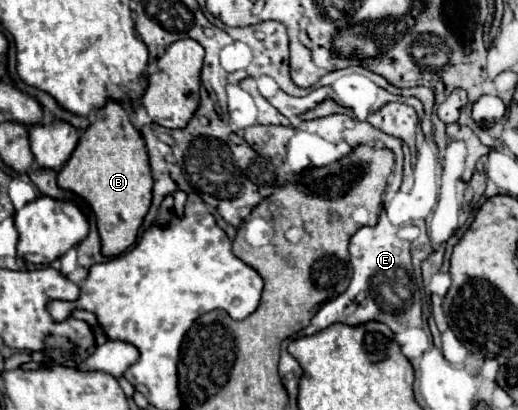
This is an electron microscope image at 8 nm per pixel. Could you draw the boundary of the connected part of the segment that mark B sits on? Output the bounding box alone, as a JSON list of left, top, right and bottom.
[57,100,153,256]

